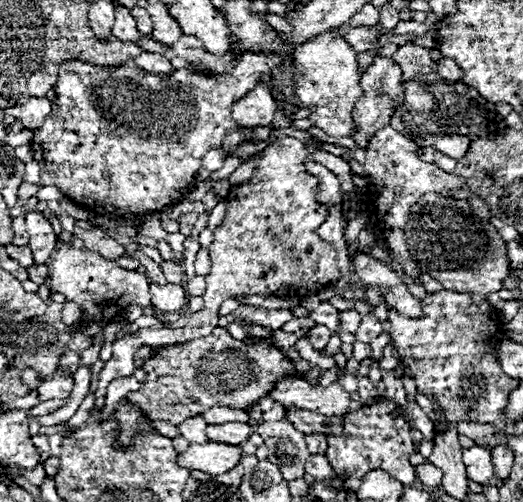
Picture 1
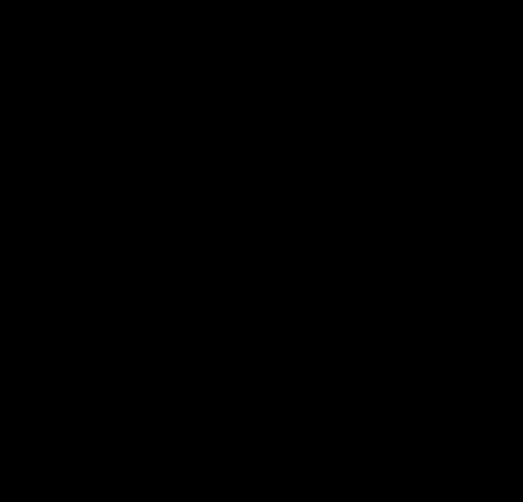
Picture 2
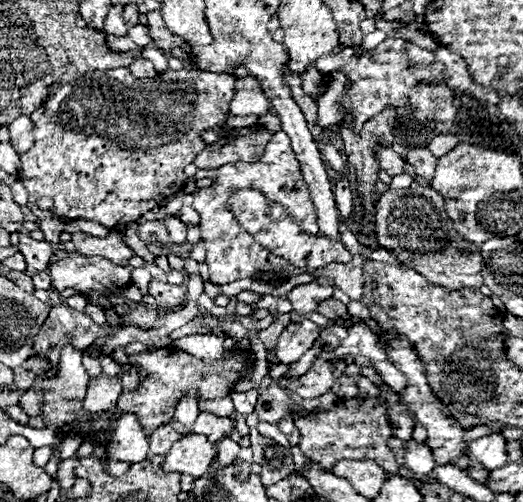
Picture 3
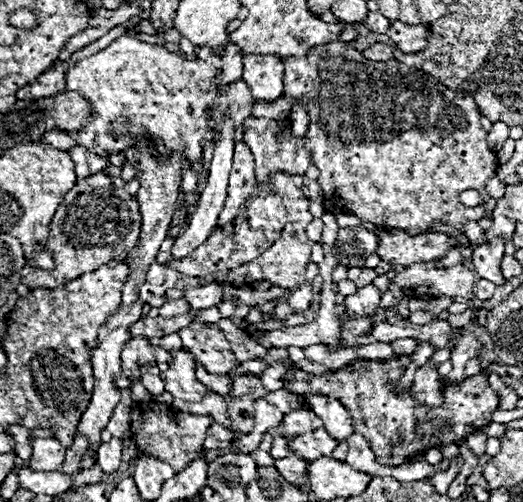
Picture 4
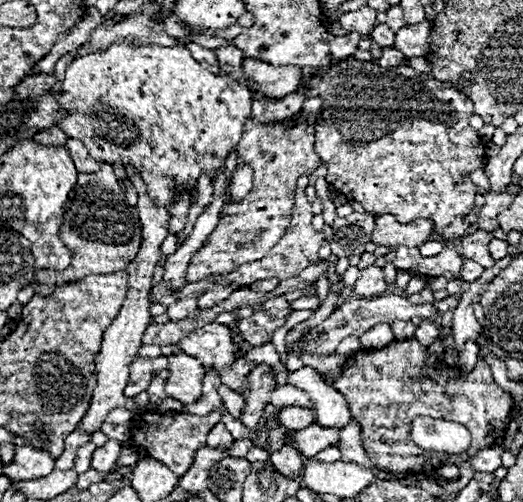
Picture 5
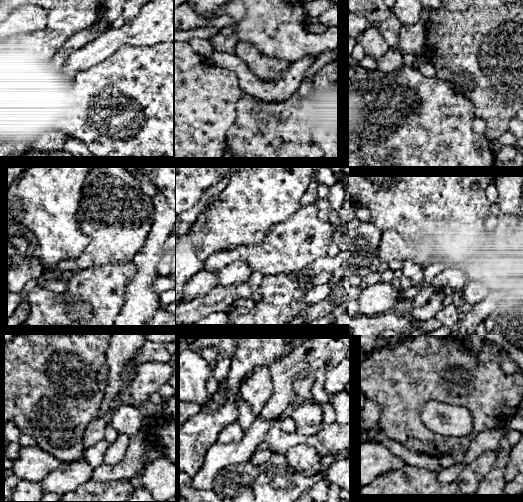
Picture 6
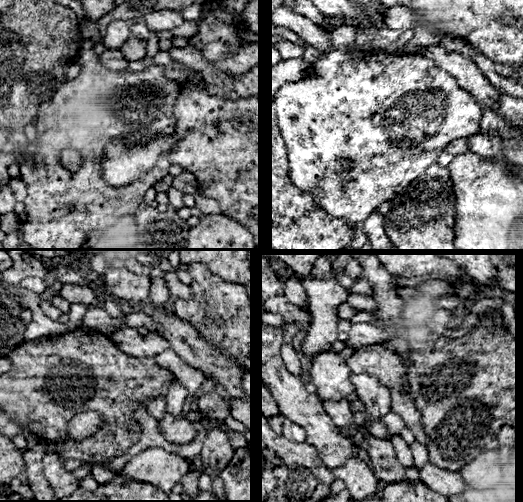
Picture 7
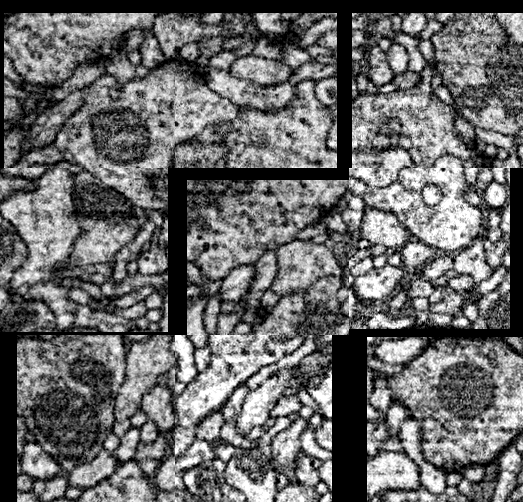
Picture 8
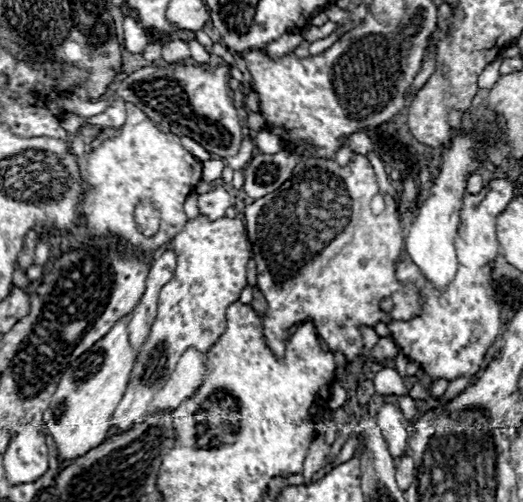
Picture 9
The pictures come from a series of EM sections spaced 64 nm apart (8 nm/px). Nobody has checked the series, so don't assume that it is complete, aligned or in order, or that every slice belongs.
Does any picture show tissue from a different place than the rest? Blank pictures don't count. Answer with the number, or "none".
9

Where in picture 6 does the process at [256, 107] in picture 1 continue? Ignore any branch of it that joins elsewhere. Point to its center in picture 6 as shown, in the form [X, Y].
[268, 68]

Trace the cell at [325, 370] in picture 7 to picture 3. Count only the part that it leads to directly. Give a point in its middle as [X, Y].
[317, 381]

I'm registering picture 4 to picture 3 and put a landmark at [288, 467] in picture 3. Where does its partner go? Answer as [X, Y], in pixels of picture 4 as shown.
[213, 478]

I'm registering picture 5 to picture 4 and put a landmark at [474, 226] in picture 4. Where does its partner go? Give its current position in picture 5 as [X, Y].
[460, 211]

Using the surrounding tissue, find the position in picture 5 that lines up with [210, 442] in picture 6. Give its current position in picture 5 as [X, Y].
[201, 438]

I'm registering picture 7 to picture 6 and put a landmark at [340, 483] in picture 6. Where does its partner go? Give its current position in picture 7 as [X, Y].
[184, 477]

